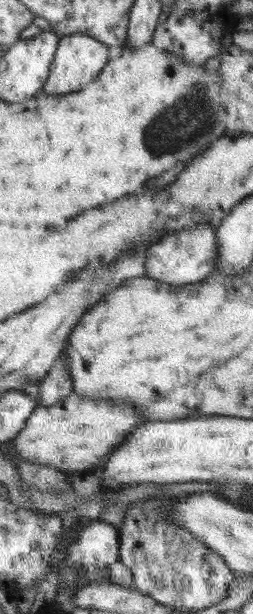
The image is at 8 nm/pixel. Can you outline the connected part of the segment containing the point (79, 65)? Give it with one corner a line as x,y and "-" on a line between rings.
83,33
61,37
61,44
54,54
50,76
47,77
45,89
42,92
50,97
65,96
65,94
79,93
93,82
109,64
111,48

